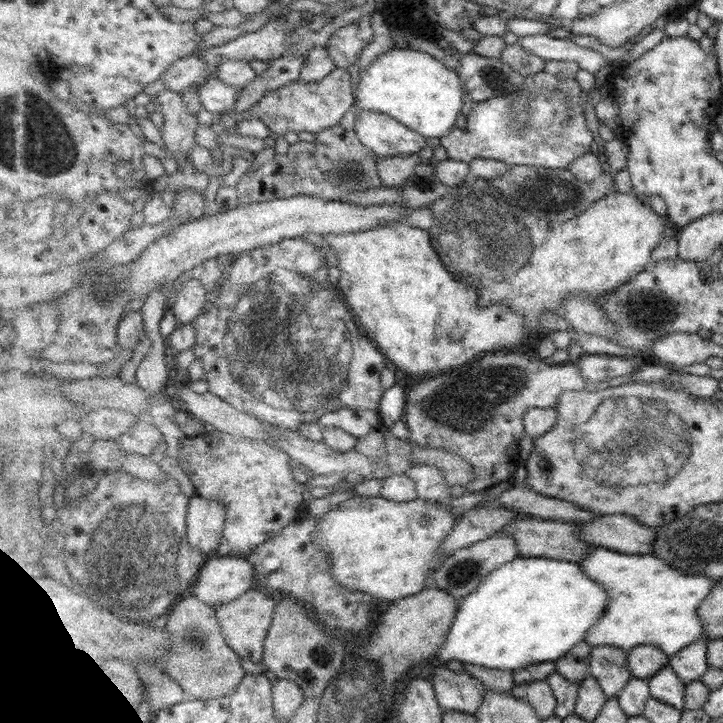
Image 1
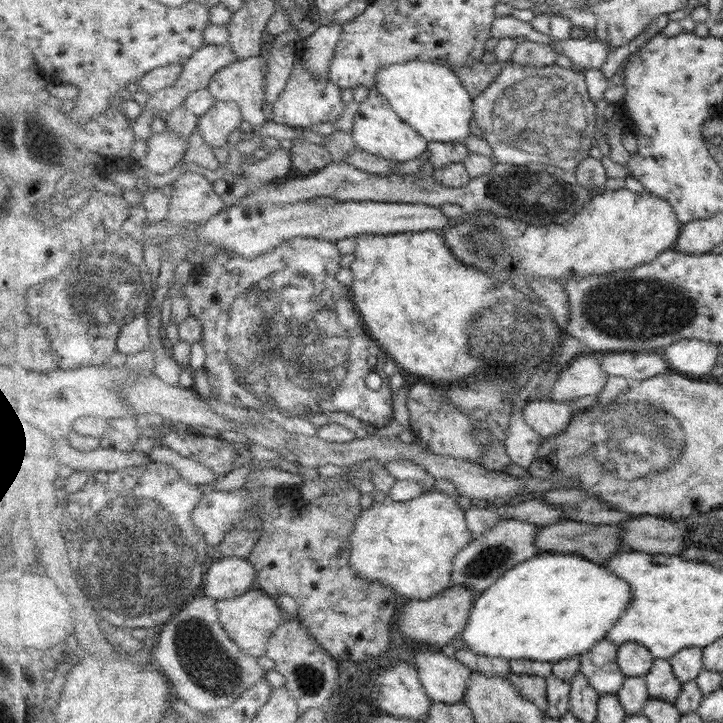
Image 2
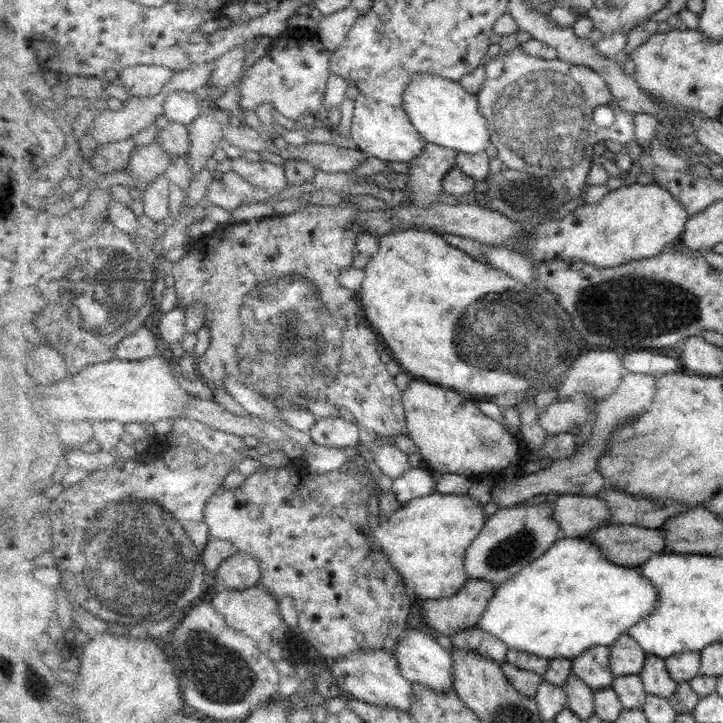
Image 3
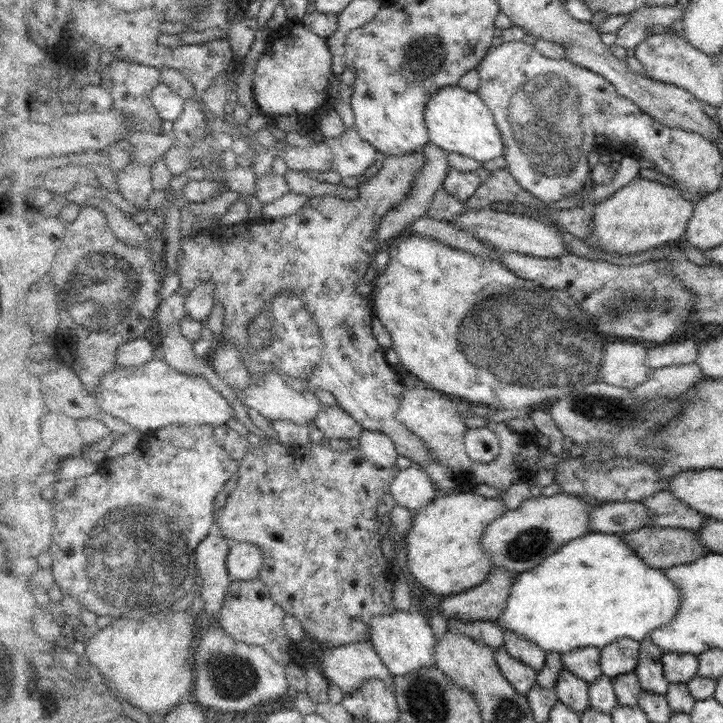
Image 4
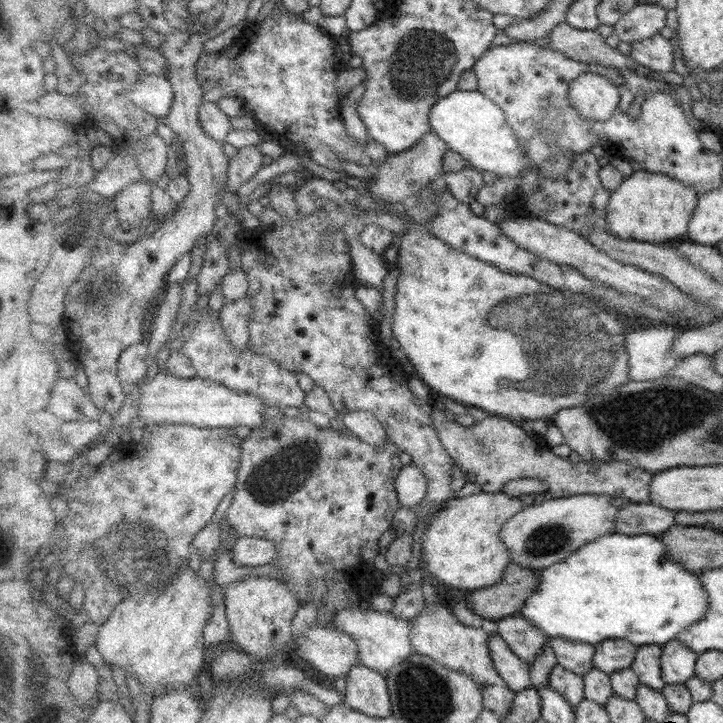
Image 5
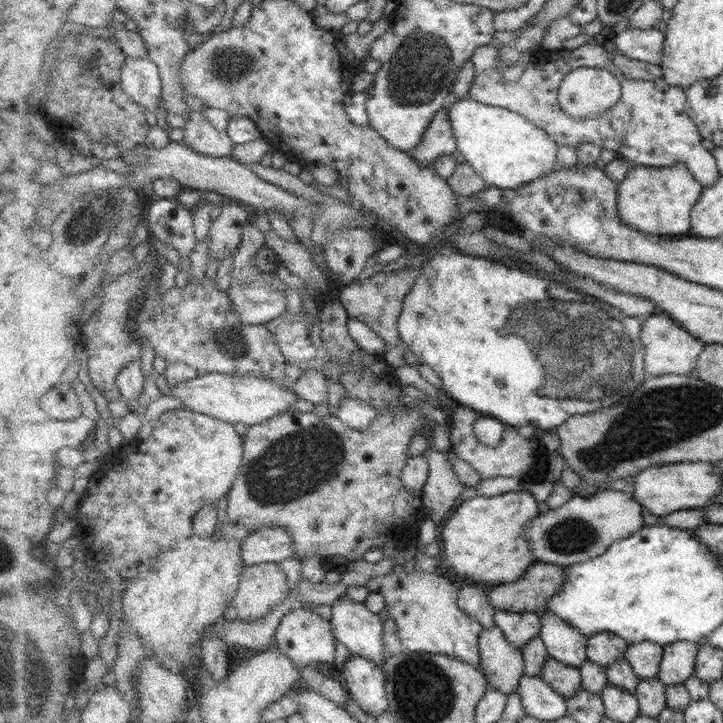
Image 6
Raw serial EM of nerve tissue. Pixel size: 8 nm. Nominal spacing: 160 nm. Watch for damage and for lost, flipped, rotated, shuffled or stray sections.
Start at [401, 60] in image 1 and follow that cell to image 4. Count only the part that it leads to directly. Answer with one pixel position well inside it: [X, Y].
[458, 120]

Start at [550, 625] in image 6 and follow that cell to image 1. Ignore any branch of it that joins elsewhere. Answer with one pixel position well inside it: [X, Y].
[611, 666]

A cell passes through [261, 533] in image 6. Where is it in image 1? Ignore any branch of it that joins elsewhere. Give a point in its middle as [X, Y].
[225, 580]

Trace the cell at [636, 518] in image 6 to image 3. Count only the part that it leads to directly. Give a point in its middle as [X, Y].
[515, 537]

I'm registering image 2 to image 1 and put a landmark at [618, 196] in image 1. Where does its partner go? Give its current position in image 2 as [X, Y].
[618, 196]

